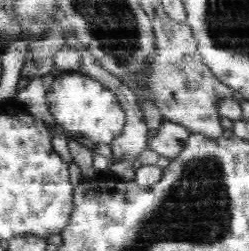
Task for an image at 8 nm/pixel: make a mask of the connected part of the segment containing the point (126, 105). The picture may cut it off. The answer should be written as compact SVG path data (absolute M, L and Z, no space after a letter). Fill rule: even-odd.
M65 31L66 37L64 37L64 42L66 42L66 46L78 49L78 52L82 53L82 63L79 67L78 71L82 74L87 74L92 79L98 80L102 85L105 85L109 88L110 91L113 91L118 98L119 103L122 105L122 110L126 113L126 124L122 133L114 139L111 143L112 149L112 163L109 167L110 176L116 177L120 180L135 181L135 169L134 163L138 157L140 157L140 153L144 151L147 147L147 139L148 137L148 129L143 119L143 112L141 111L141 107L138 104L136 99L136 95L134 95L134 91L124 83L120 78L114 77L108 70L102 69L102 66L98 65L98 62L94 62L91 58L91 54L82 46L82 43L79 42L78 39L75 38L73 33Z

